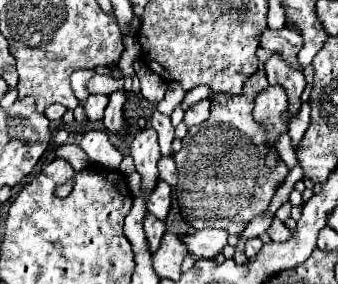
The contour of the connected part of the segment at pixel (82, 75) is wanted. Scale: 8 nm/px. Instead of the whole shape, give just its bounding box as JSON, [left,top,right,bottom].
[71,70,95,100]

